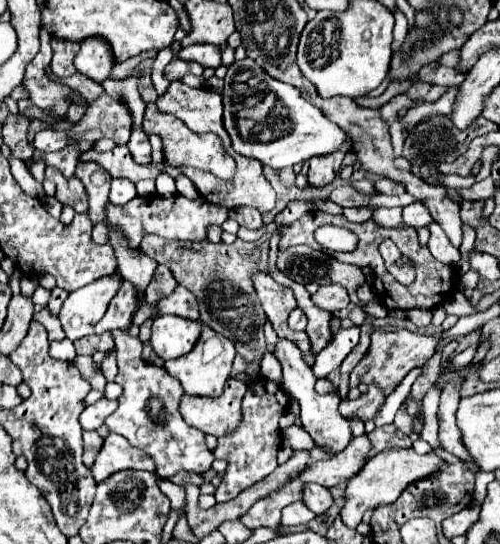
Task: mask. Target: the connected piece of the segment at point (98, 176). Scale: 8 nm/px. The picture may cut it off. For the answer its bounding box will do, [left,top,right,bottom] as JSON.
[76,160,112,224]

